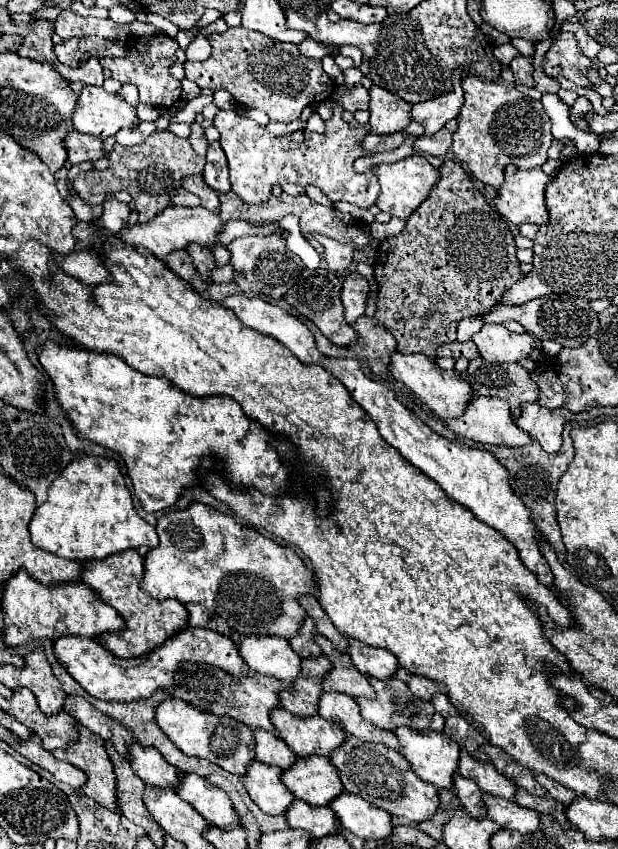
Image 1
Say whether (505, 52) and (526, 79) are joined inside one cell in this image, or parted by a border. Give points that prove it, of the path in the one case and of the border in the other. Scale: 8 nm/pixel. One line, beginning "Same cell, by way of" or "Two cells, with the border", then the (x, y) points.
Two cells, with the border (510, 66), (512, 59), (514, 59), (514, 57), (517, 57), (518, 55), (521, 55)

